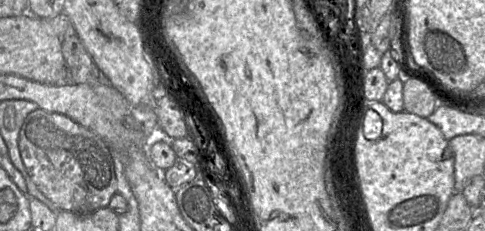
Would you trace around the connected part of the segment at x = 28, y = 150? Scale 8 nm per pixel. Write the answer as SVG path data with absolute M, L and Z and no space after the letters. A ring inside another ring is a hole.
M41 108L25 119L18 146L27 173L39 191L59 209L90 214L108 206L117 192L110 146L71 118Z

